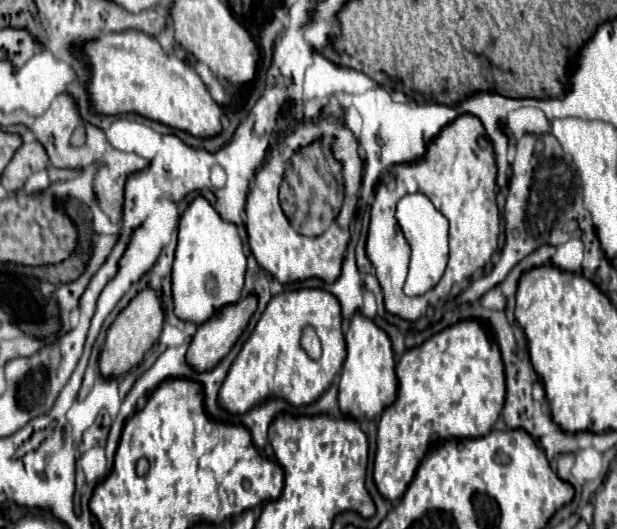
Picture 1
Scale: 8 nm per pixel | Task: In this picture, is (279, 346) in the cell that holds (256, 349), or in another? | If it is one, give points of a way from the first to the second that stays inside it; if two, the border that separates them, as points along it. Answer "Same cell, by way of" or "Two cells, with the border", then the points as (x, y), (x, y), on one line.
Same cell, by way of (267, 346)

